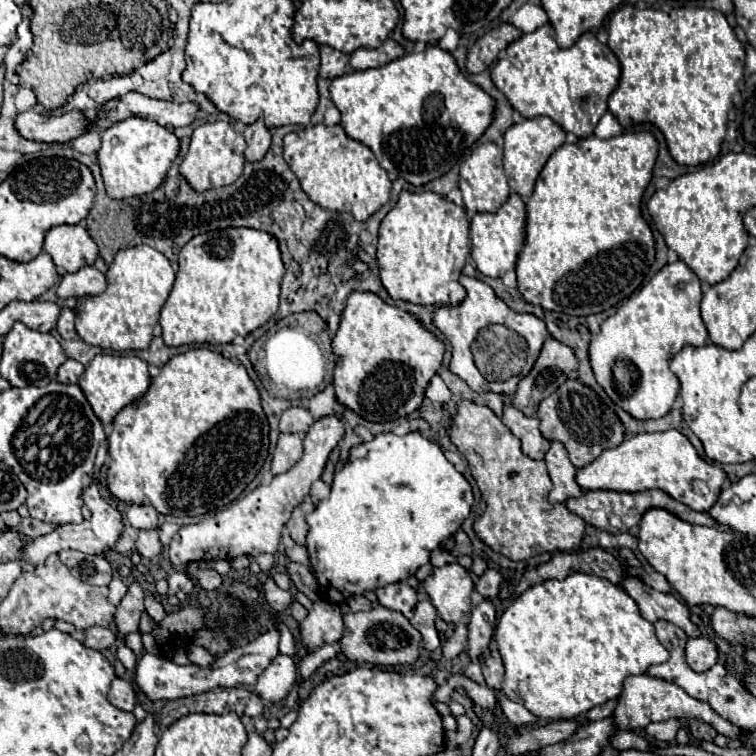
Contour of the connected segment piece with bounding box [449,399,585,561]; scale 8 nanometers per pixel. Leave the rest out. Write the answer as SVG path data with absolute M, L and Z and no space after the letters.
M467 399L457 403L449 439L465 455L487 505L485 513L473 523L475 533L487 547L513 561L529 559L545 551L571 551L579 547L585 521L571 513L563 503L551 505L547 501L551 479L545 463L525 457L521 453L521 441L489 407L475 405Z

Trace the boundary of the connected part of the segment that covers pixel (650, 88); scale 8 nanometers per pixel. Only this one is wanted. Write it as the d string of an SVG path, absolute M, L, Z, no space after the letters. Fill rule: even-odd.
M625 5L611 17L607 45L621 63L619 87L607 101L609 113L619 121L619 125L623 129L643 123L655 125L665 135L669 153L679 165L697 167L717 159L727 131L727 115L733 107L733 95L737 93L739 81L743 79L745 59L745 49L729 27L725 15L715 9L699 7L655 11Z

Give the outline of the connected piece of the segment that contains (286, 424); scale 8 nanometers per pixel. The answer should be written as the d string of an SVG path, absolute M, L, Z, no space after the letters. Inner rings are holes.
M291 407L287 409L279 419L279 431L281 433L295 433L305 435L307 429L313 425L313 417L303 407Z

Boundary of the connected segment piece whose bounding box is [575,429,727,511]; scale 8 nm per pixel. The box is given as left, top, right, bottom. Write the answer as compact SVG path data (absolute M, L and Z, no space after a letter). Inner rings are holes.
M673 429L663 433L631 435L621 445L605 449L591 465L581 467L575 477L583 491L641 493L649 489L661 489L693 511L709 511L709 507L717 501L725 479L727 475L723 469L705 463L689 439Z

